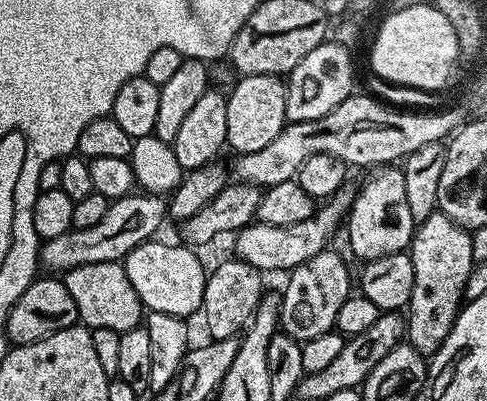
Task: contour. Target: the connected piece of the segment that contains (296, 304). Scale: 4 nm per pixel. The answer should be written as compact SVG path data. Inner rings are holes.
M335 257L314 260L306 268L296 271L287 279L286 316L283 337L291 345L303 348L337 333L342 320L342 308L350 301L348 278Z

